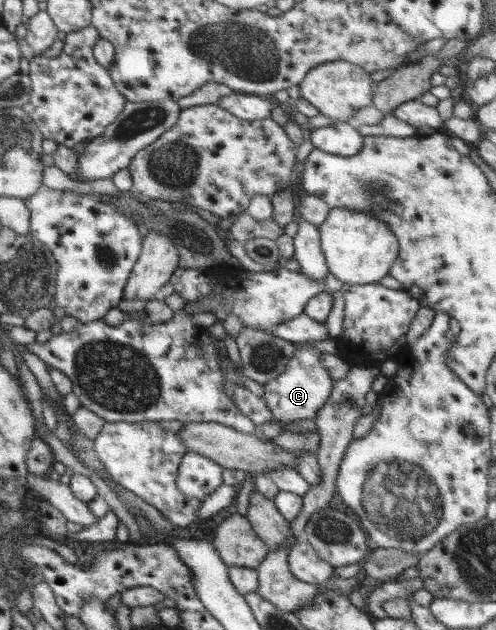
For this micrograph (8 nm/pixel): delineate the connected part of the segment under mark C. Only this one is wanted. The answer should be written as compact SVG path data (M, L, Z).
M309 342L295 343L295 355L285 364L282 374L272 383L264 385L266 404L273 419L284 425L295 420L316 420L318 410L326 404L330 396L334 380L325 371L321 363L321 351L316 350Z

